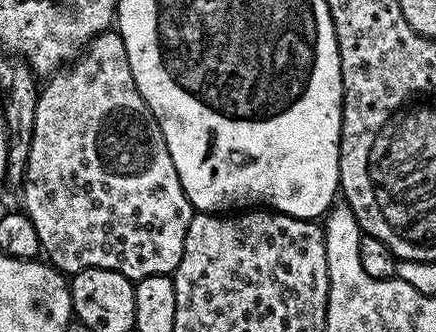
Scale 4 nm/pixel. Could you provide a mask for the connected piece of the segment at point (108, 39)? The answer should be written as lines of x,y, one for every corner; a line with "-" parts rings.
118,30
103,31
87,44
82,56
74,60
73,65
64,65
42,84
37,101
37,117
33,121
33,141
29,145
29,161
27,171
21,184
23,190
22,210
33,221
33,229
37,229
39,246
46,262
70,277
85,269
113,269
126,279
138,281
150,275
171,275
183,256
185,249
185,233
189,229
189,221
193,214
191,203
187,200
185,189
181,189
181,181
177,177
177,169
173,165
173,157
169,157
169,145
165,145
165,137
149,109
149,105
141,97
137,89
137,81
133,81
133,69
129,69
129,53
125,53
125,41

